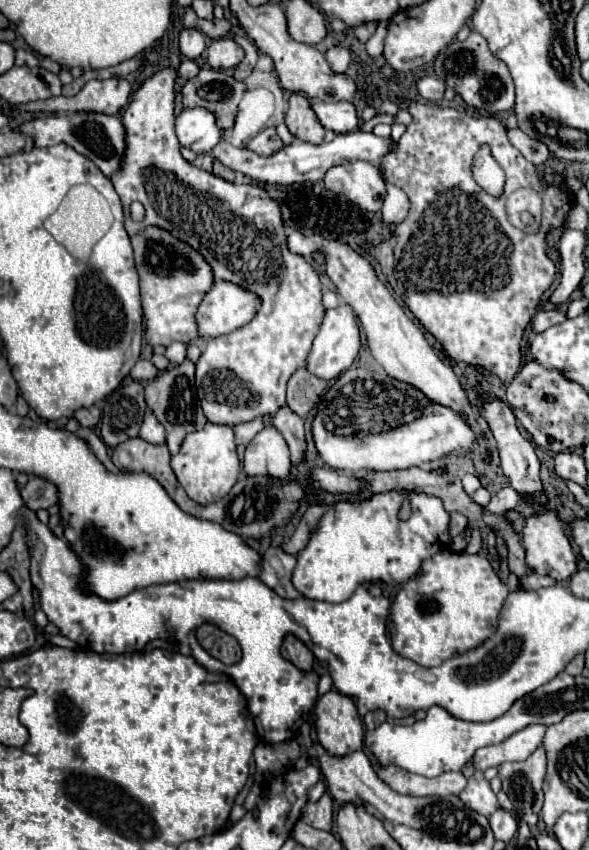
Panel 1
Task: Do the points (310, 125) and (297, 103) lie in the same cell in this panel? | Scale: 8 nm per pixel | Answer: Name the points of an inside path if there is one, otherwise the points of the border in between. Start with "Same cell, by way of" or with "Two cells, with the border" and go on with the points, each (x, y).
Same cell, by way of (300, 117)

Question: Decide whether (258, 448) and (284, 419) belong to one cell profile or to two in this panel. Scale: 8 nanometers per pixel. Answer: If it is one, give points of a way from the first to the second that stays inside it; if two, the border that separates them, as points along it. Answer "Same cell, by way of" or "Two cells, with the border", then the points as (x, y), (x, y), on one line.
Two cells, with the border (270, 423), (283, 435), (283, 438), (287, 441), (290, 450), (290, 459), (292, 464)

